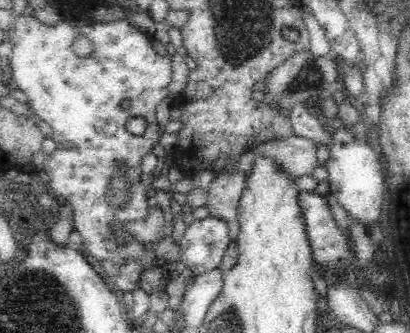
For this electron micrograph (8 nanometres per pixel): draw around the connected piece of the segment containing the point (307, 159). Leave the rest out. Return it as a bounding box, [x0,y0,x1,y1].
[238,137,318,178]

